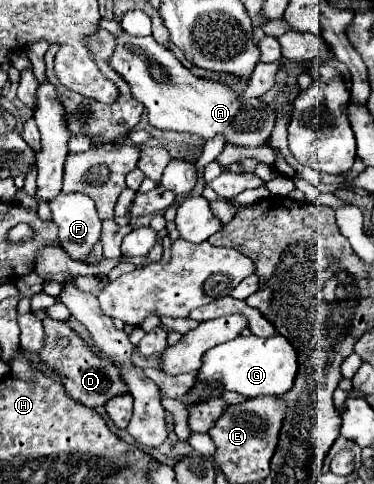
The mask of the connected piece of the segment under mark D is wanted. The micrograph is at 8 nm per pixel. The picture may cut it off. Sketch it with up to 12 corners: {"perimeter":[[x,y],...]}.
{"perimeter":[[34,310],[38,356],[66,394],[98,408],[128,394],[122,372],[64,320]]}

